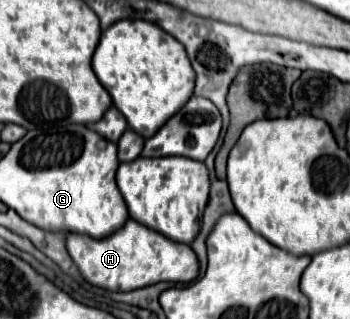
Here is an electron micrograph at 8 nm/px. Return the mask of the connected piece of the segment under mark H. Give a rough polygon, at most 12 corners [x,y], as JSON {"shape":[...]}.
{"shape":[[134,219],[68,233],[82,277],[108,291],[190,283],[198,257]]}

